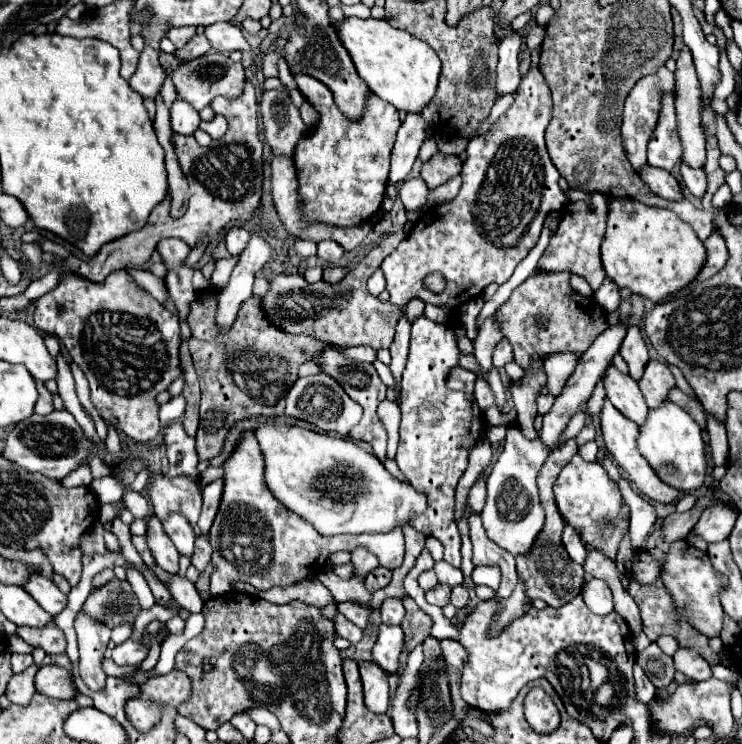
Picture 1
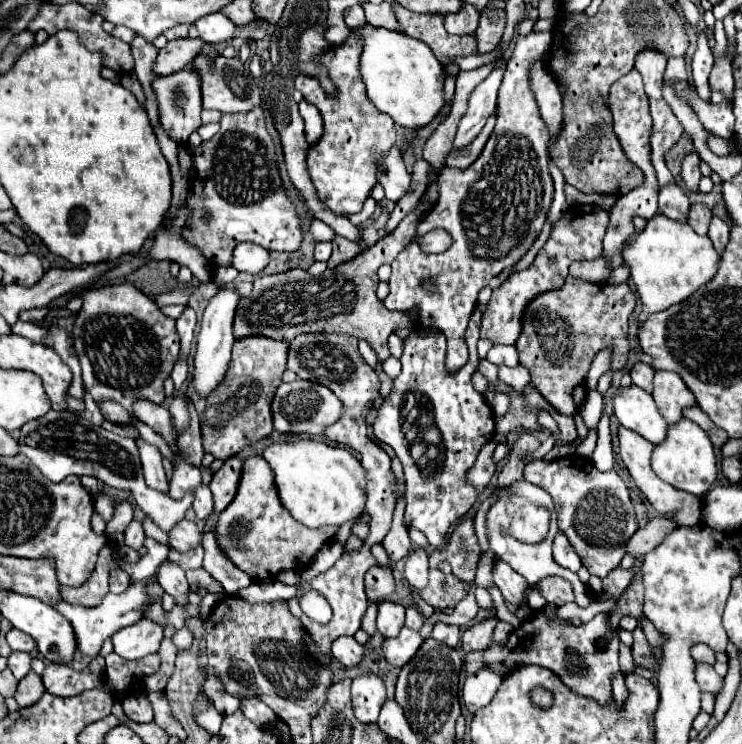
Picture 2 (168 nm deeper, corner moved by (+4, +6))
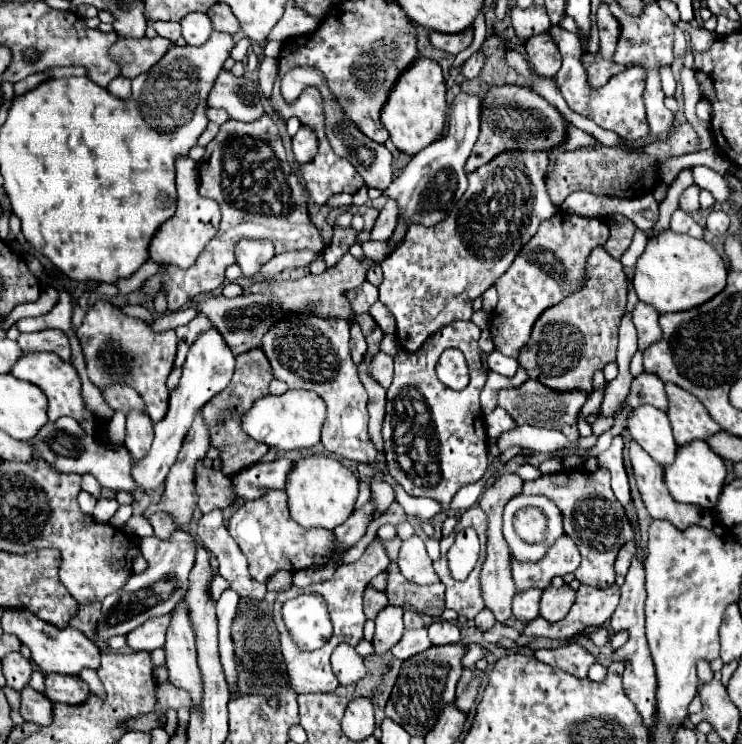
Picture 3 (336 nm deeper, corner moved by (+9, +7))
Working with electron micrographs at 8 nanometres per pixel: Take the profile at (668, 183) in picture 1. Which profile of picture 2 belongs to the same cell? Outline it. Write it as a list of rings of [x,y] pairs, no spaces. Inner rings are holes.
[[[665,186],[659,192],[659,212],[665,214],[667,218],[679,220],[679,222],[687,222],[687,214],[689,214],[689,198],[687,194],[681,190],[681,186]]]

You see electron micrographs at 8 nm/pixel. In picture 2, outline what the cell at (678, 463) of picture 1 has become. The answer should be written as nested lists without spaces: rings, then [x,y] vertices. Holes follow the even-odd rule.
[[[683,418],[679,424],[669,426],[667,440],[655,446],[651,464],[653,464],[655,474],[663,482],[671,484],[677,490],[689,492],[697,498],[703,498],[703,494],[707,494],[711,484],[717,480],[717,458],[715,458],[713,444],[707,438],[707,434],[695,422],[687,418]]]

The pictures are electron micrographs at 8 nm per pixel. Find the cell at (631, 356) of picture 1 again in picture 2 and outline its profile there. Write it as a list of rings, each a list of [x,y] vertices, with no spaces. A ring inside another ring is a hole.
[[[637,362],[633,368],[631,368],[631,380],[635,386],[639,386],[641,390],[645,392],[653,392],[653,374],[655,370],[649,366],[649,364],[643,364],[643,362]]]

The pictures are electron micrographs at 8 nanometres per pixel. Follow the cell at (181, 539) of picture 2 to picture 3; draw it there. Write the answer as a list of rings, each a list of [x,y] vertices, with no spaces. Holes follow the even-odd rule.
[[[164,511],[154,513],[154,515],[150,515],[148,519],[150,519],[152,527],[154,527],[154,535],[160,537],[160,539],[170,539],[172,533],[178,529],[176,523],[172,521],[172,517],[170,517],[168,513],[164,513]]]

